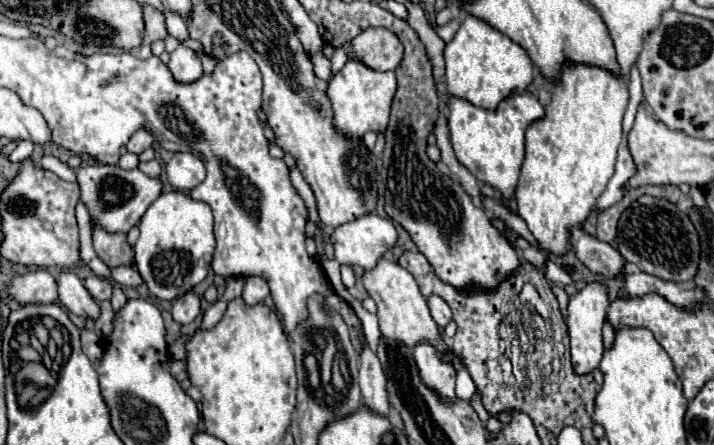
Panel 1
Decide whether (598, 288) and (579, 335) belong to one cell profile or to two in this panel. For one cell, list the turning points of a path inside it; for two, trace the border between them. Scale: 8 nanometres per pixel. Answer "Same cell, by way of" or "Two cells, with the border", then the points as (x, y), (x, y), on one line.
Same cell, by way of (589, 304)

